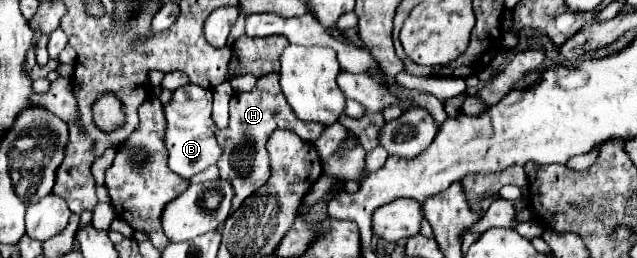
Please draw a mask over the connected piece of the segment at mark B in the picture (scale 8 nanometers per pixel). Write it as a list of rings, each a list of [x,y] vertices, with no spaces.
[[[188,84],[176,90],[172,102],[164,106],[166,122],[168,122],[168,130],[166,130],[168,166],[172,172],[176,172],[186,180],[202,172],[206,166],[216,164],[222,152],[214,138],[216,126],[210,118],[210,110],[212,110],[212,90],[204,90],[202,86],[194,86],[194,84]]]

